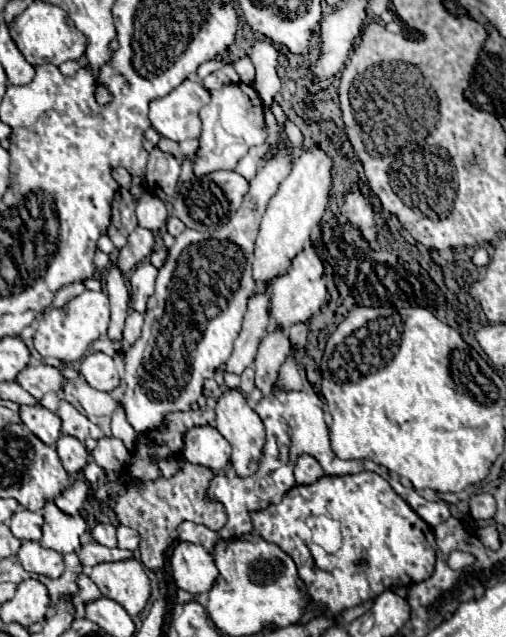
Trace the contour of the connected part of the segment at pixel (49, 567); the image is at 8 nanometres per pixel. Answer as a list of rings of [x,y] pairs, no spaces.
[[[34,540],[22,542],[22,546],[18,548],[18,558],[20,558],[24,570],[34,572],[34,574],[58,578],[64,572],[62,554],[58,554],[56,550],[42,548],[40,542],[34,542]]]

